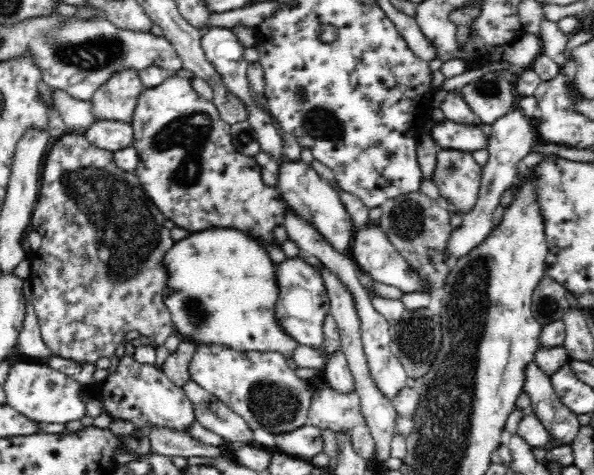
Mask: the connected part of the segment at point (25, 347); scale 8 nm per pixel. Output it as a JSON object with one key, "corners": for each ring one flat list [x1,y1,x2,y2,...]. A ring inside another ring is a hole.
{"corners":[[26,302,25,308,25,320,22,331,18,334,17,354,26,355,29,360,43,361,52,356,52,353,42,339,33,303]]}

